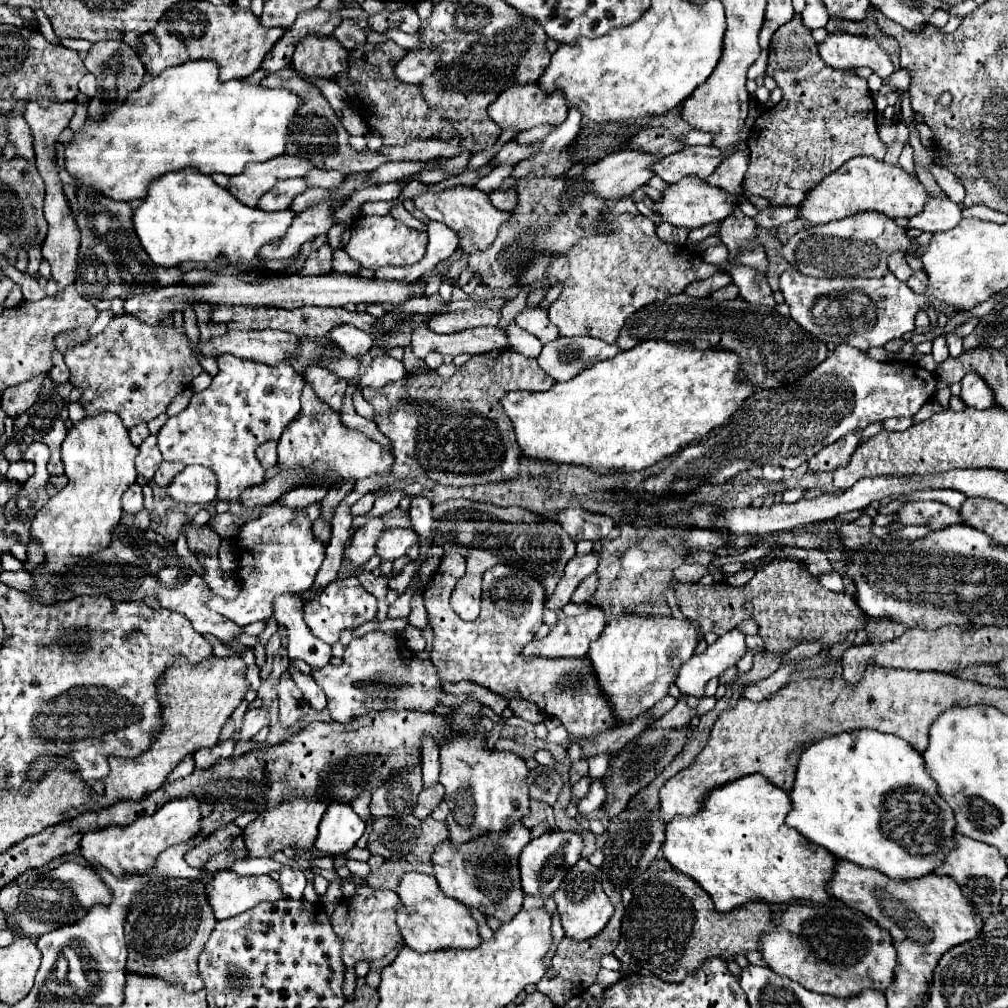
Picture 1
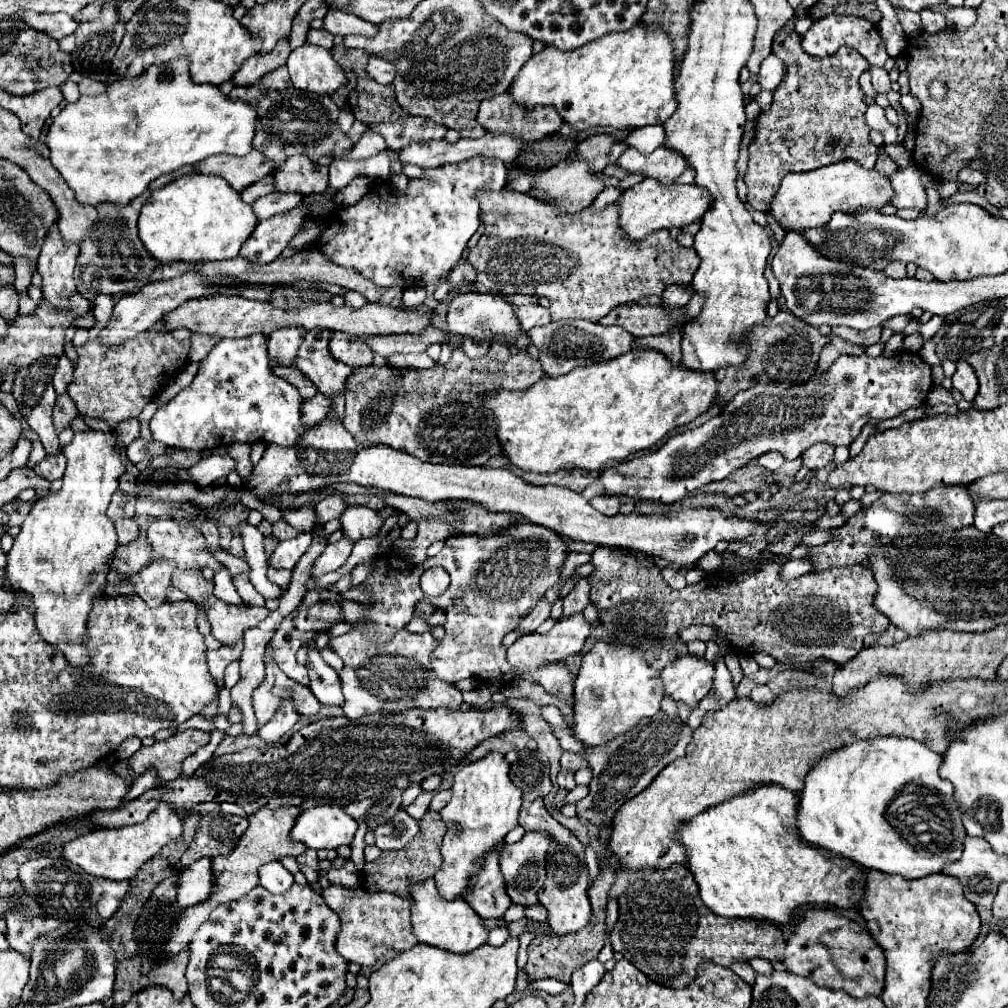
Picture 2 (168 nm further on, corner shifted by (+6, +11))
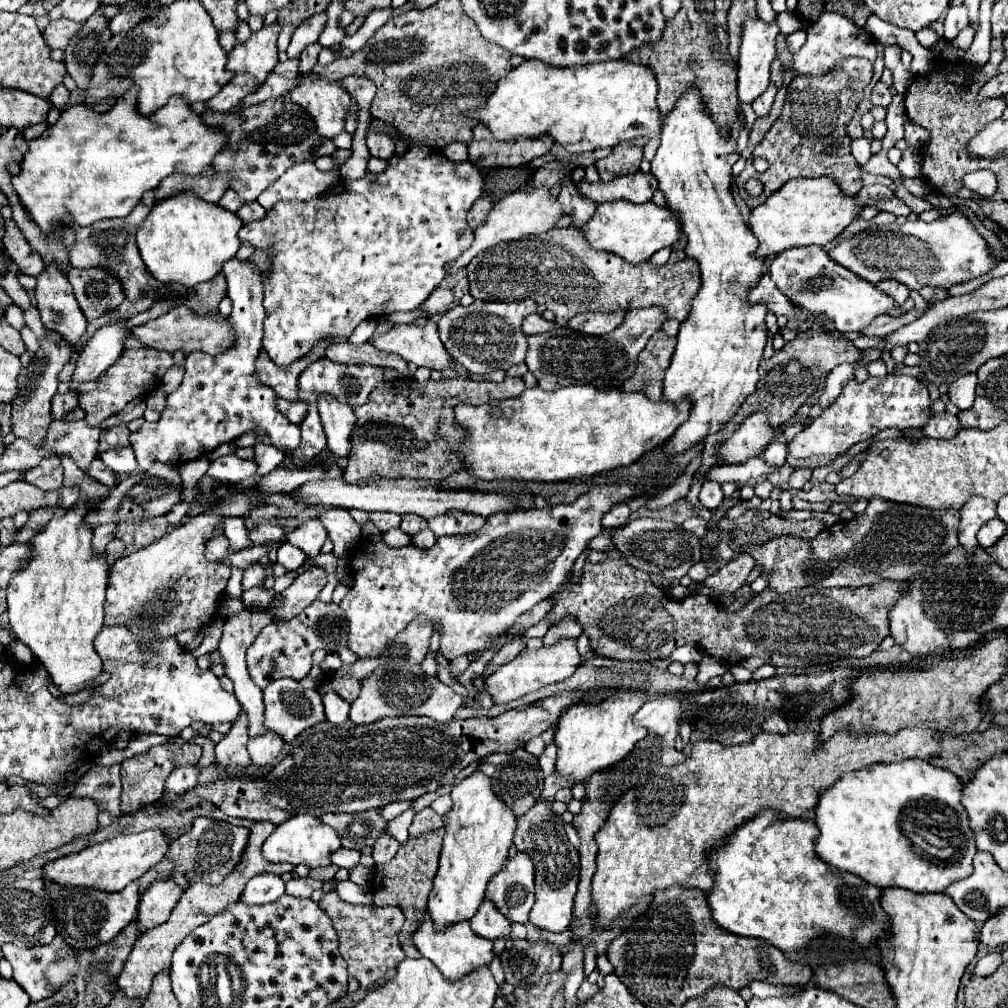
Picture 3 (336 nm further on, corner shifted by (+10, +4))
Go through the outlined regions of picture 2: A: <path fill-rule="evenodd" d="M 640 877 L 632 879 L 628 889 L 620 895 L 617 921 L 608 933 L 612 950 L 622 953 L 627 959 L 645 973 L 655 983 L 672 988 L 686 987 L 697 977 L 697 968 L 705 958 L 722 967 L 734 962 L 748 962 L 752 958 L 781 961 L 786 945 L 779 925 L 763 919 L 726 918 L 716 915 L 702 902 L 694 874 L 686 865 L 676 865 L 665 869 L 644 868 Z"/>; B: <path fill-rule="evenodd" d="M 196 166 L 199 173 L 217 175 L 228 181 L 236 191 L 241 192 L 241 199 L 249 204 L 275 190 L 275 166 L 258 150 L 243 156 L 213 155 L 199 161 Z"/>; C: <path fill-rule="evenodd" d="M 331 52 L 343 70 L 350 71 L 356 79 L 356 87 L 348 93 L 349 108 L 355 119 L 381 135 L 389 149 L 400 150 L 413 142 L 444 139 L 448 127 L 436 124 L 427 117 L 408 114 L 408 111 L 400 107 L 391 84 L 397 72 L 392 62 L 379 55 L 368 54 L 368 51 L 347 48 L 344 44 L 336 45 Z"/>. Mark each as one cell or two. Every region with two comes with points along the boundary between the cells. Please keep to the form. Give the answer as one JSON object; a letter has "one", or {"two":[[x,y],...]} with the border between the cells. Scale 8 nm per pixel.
{"A":"one","B":{"two":[[272,174],[270,173],[249,184],[241,192]]},"C":{"two":[[371,55],[364,66],[364,70],[377,82],[390,84]]}}

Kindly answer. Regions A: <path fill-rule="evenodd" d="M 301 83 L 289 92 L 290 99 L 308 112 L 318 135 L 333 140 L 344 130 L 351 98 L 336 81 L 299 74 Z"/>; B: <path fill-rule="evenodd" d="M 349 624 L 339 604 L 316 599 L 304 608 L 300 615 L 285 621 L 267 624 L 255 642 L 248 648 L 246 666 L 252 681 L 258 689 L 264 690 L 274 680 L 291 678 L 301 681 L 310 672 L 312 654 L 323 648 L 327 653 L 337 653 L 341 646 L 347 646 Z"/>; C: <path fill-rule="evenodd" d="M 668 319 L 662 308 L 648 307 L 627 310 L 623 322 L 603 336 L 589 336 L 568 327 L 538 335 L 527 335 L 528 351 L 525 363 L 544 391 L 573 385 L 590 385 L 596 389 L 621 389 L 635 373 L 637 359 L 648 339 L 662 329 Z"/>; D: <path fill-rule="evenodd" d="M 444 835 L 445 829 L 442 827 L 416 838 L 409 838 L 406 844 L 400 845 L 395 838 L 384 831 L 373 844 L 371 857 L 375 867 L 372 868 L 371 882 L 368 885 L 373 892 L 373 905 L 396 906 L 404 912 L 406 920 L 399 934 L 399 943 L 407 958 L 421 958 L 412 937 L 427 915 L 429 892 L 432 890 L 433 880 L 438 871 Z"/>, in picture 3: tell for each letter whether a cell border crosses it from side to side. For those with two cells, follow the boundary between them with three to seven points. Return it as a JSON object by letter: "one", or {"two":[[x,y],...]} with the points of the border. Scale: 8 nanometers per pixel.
{"A":"one","B":"one","C":"one","D":{"two":[[401,845],[390,859],[375,865]]}}

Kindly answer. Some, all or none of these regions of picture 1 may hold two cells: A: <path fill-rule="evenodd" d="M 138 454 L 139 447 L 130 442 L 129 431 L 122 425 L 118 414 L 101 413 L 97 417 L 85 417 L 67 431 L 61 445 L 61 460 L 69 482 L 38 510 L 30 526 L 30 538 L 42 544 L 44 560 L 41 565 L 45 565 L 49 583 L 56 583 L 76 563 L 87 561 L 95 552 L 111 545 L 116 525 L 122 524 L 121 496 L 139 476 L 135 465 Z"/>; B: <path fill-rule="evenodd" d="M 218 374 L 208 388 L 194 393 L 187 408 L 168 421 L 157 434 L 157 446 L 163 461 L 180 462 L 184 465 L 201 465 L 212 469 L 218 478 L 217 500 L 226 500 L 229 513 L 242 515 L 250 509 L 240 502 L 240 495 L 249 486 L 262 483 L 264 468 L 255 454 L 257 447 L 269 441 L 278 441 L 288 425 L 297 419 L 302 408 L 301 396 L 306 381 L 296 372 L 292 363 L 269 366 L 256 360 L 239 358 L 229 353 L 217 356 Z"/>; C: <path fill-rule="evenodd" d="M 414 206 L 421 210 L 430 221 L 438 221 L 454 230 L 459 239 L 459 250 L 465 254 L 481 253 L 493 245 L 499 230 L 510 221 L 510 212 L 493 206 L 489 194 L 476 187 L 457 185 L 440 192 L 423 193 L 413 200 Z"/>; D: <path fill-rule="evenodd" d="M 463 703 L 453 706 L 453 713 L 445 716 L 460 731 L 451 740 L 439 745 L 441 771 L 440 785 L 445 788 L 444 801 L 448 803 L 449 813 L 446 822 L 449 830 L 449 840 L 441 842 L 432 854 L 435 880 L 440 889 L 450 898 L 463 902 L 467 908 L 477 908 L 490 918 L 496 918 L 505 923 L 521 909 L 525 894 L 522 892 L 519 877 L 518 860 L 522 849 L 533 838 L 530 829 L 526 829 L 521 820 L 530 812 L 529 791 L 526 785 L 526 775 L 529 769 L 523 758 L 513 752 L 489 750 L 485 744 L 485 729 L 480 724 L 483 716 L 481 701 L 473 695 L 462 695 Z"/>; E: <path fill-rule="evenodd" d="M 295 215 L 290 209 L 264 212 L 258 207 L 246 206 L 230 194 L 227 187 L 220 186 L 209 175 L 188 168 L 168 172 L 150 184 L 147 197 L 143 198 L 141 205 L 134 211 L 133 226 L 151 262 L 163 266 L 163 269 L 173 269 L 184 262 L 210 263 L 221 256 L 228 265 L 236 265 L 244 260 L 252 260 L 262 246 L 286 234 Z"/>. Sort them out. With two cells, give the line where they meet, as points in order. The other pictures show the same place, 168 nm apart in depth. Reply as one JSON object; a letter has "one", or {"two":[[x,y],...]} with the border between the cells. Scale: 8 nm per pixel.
{"A":"one","B":"one","C":"one","D":{"two":[[520,821],[515,821],[503,831],[484,833],[456,848],[449,842],[449,838]]},"E":"one"}

